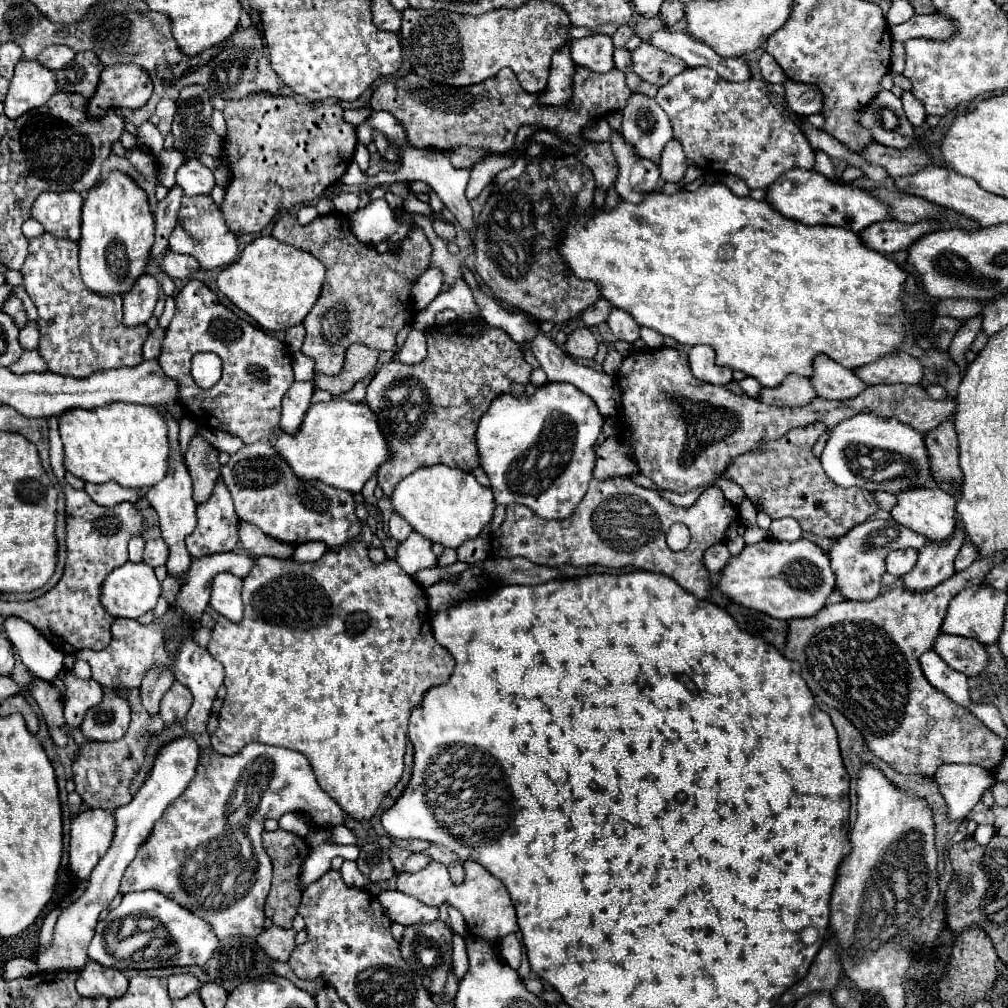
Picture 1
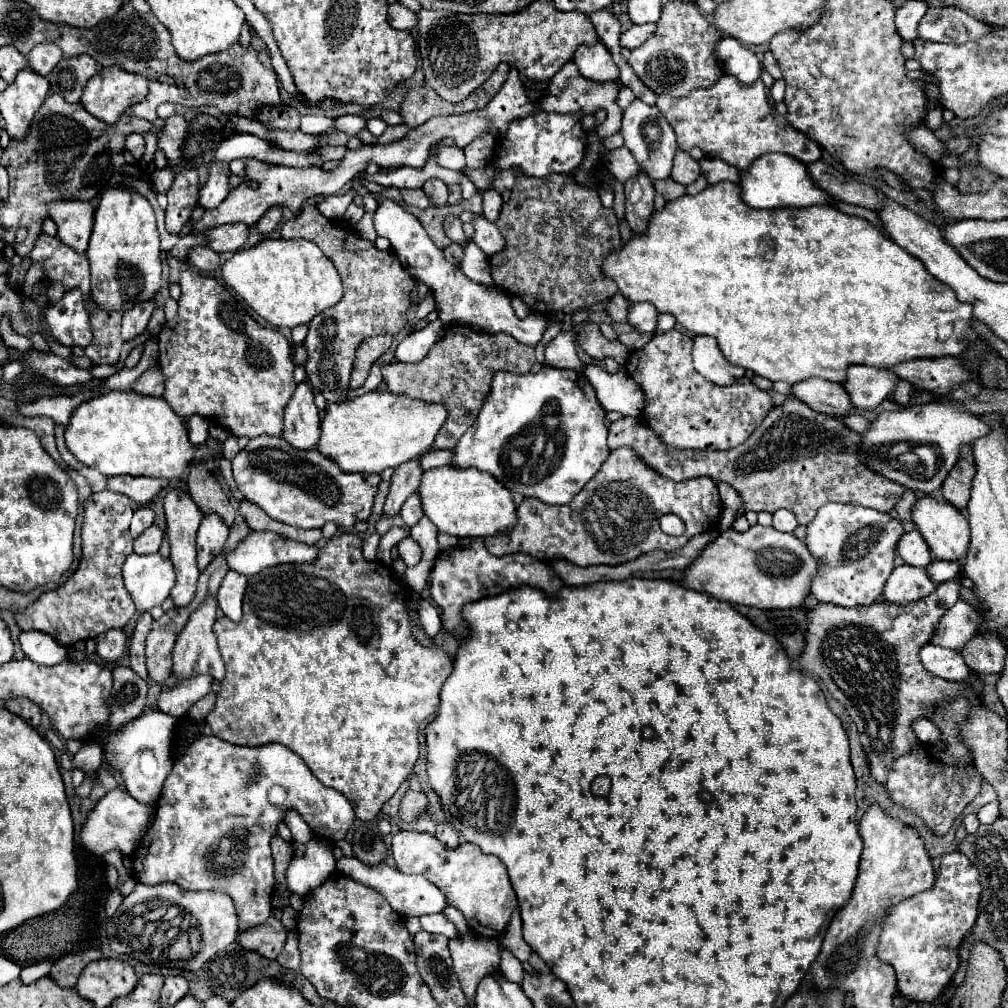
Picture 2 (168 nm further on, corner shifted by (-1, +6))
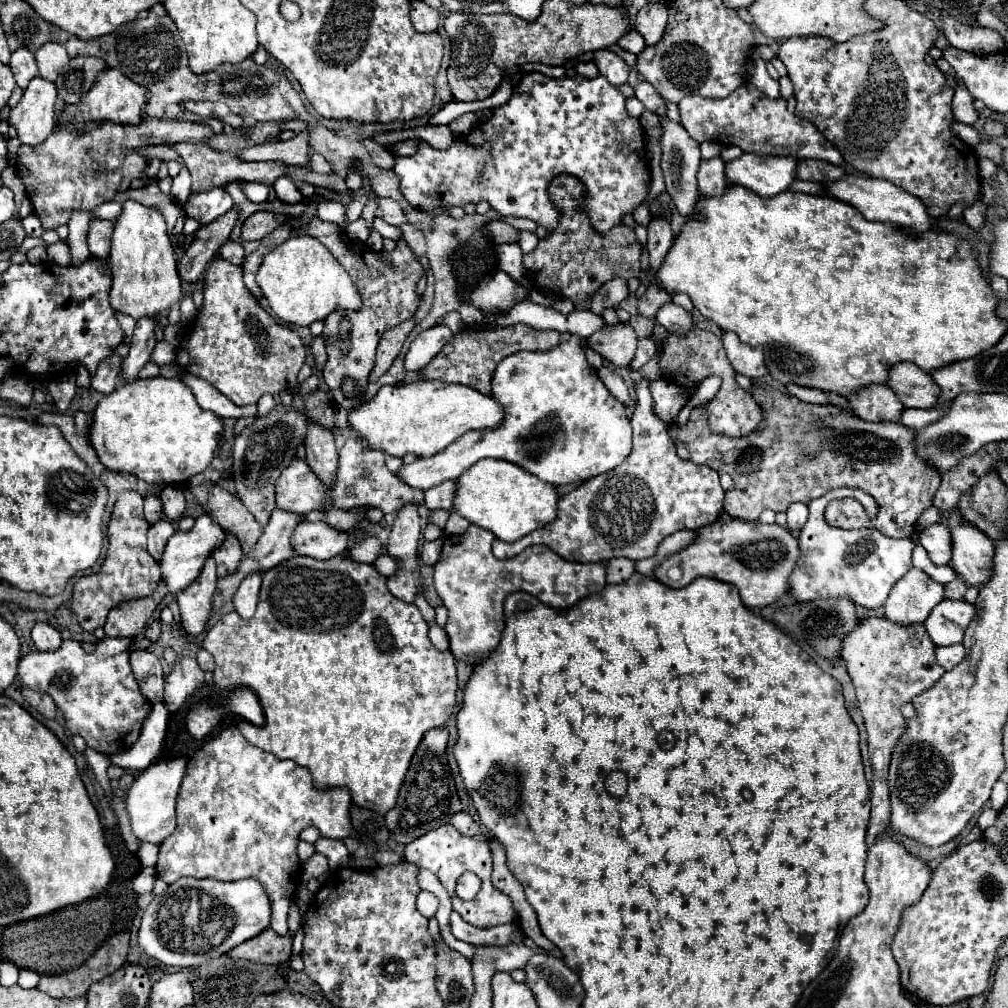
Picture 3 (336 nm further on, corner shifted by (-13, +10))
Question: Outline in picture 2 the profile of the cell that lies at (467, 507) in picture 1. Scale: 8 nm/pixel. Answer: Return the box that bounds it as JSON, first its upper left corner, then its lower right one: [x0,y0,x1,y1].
[418,466,516,538]

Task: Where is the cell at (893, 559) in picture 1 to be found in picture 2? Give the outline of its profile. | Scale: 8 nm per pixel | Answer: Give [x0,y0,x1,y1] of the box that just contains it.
[898,530,932,566]

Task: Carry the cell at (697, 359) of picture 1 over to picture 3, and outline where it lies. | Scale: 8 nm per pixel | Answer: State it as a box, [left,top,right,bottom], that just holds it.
[722,332,768,380]

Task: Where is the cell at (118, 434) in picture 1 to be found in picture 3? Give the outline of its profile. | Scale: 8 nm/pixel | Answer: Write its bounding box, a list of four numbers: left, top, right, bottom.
[90,376,224,484]

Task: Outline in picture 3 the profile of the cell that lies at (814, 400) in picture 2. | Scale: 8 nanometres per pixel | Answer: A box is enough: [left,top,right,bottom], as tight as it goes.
[844,384,904,422]

